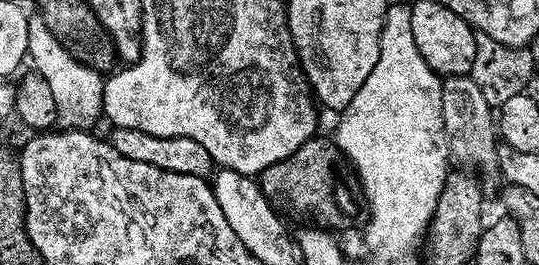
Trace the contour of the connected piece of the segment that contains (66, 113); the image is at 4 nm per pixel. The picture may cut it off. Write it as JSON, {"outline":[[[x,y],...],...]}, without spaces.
{"outline":[[[40,16],[30,18],[28,24],[29,61],[34,61],[33,69],[41,72],[52,88],[52,96],[56,96],[58,109],[58,126],[63,129],[91,129],[96,120],[101,119],[103,106],[103,75],[70,53],[61,38],[50,31],[48,24]]]}

